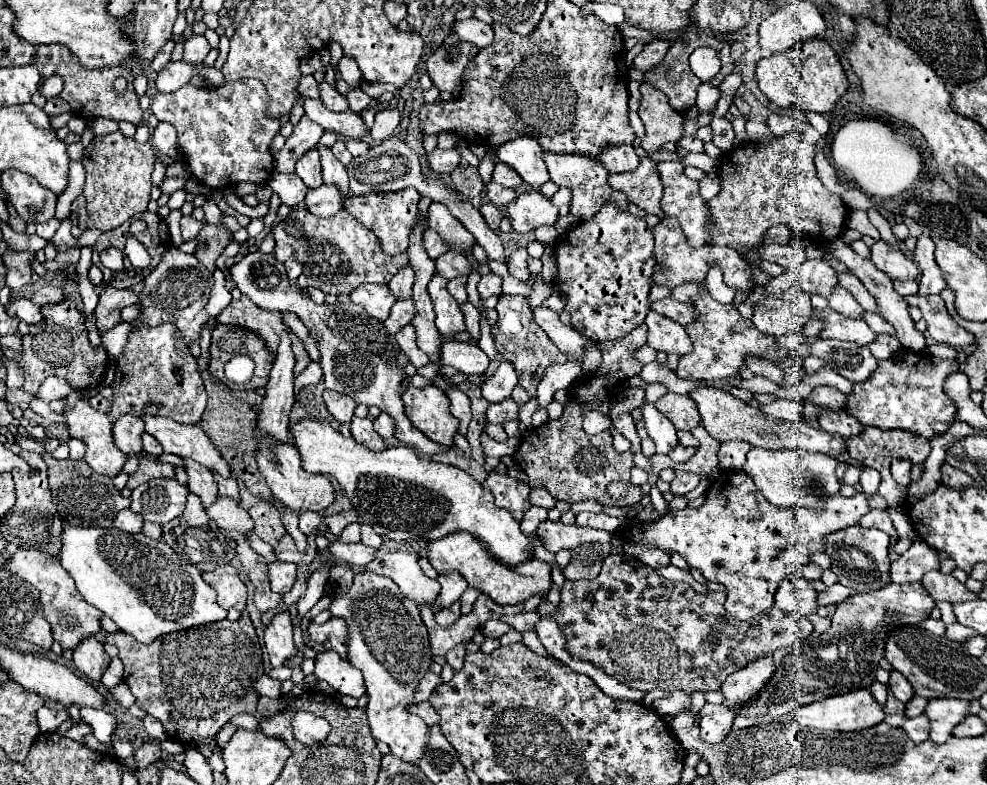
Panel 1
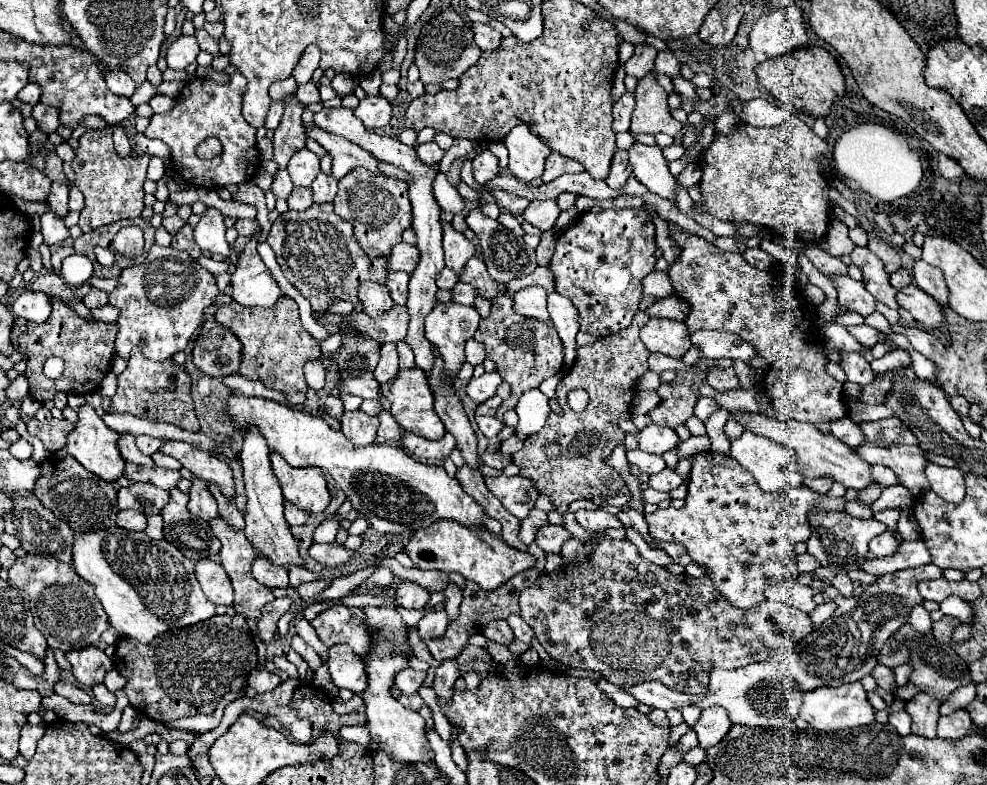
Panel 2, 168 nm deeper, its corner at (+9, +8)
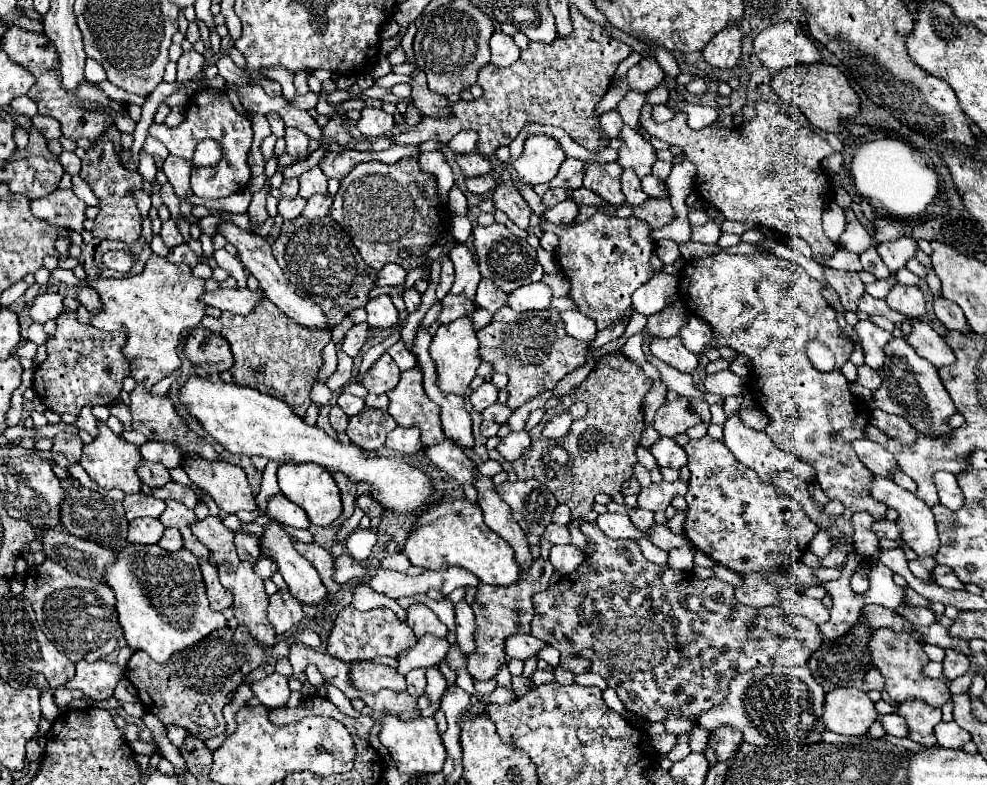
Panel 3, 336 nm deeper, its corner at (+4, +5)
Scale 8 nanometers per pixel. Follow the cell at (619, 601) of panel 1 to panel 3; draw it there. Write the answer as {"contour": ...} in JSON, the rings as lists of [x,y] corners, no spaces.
{"contour":[[[583,522],[581,524],[581,532],[587,536],[587,540],[597,540],[597,552],[591,552],[589,558],[585,558],[585,562],[569,576],[561,578],[553,588],[547,588],[545,592],[537,594],[533,604],[535,604],[535,618],[533,618],[533,626],[531,626],[531,634],[547,644],[551,644],[553,648],[557,648],[561,652],[561,666],[573,674],[581,674],[581,672],[595,672],[599,676],[603,676],[609,684],[609,688],[613,688],[619,696],[619,700],[625,704],[625,708],[629,712],[633,712],[635,716],[649,720],[649,722],[663,722],[667,710],[677,710],[681,714],[685,714],[687,720],[697,722],[697,718],[711,710],[713,706],[719,706],[721,700],[725,700],[727,692],[729,692],[729,682],[733,676],[741,674],[741,672],[749,672],[757,666],[773,666],[773,664],[781,664],[781,666],[803,666],[811,654],[823,644],[823,634],[819,630],[817,624],[801,618],[801,616],[793,616],[787,614],[783,608],[779,606],[765,606],[765,608],[751,608],[745,606],[741,602],[735,600],[735,586],[719,580],[719,578],[697,578],[693,574],[693,570],[673,570],[673,568],[661,568],[649,560],[645,560],[641,548],[637,546],[635,540],[613,540],[609,536],[605,536],[599,526],[595,522]]]}

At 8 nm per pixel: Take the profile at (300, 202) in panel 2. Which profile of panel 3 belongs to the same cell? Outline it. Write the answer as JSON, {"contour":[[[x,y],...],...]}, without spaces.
{"contour":[[[301,196],[297,198],[281,198],[279,204],[277,204],[277,212],[285,218],[285,220],[293,220],[301,214],[301,210],[305,208],[305,202]]]}

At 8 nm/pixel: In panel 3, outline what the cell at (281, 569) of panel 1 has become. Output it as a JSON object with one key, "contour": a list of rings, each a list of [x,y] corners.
{"contour":[[[259,558],[257,564],[253,566],[253,570],[265,580],[265,578],[271,578],[273,576],[273,572],[277,570],[277,564],[273,560],[269,560],[269,558]]]}

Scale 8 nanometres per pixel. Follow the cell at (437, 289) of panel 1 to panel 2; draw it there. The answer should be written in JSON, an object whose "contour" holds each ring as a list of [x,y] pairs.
{"contour":[[[436,301],[436,307],[426,317],[426,339],[438,347],[444,369],[452,377],[464,363],[464,343],[474,335],[478,321],[476,307],[442,301]]]}

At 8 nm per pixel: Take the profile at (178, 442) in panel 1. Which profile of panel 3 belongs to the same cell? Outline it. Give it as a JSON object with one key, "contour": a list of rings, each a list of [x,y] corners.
{"contour":[[[197,460],[183,468],[189,474],[189,478],[213,498],[219,510],[227,514],[237,514],[239,510],[247,512],[259,510],[247,474],[241,466],[229,464],[225,460],[219,462]]]}

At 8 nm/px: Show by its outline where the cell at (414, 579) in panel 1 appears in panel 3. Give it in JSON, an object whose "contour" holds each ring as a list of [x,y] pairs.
{"contour":[[[415,604],[415,606],[409,608],[407,624],[413,630],[415,638],[421,638],[425,634],[433,634],[437,638],[445,638],[445,634],[447,634],[447,626],[433,614],[433,610],[429,610],[423,604]]]}

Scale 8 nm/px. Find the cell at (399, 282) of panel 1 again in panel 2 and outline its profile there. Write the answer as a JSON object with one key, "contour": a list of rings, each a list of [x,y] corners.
{"contour":[[[388,271],[388,275],[386,275],[386,287],[390,289],[394,303],[398,303],[398,305],[406,305],[408,279],[410,279],[410,275],[404,271]]]}

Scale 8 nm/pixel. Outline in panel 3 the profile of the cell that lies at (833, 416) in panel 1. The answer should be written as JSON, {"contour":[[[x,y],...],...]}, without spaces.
{"contour":[[[861,438],[857,442],[853,442],[853,450],[857,452],[859,460],[877,476],[885,476],[885,478],[893,478],[893,474],[897,472],[897,460],[891,452],[887,452],[883,446],[877,446],[875,442],[871,442],[869,438]]]}

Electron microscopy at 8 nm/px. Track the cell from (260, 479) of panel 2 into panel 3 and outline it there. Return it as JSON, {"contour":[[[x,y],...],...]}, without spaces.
{"contour":[[[279,524],[265,526],[261,546],[277,562],[293,598],[307,606],[319,606],[325,602],[327,588],[323,586],[317,570],[313,570],[313,566],[301,558],[301,554],[297,554],[291,536]]]}

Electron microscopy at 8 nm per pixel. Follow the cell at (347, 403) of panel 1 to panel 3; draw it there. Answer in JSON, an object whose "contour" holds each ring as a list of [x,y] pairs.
{"contour":[[[339,406],[331,408],[329,422],[331,422],[331,426],[333,426],[335,432],[345,432],[345,428],[347,428],[347,416],[345,416],[345,412]]]}

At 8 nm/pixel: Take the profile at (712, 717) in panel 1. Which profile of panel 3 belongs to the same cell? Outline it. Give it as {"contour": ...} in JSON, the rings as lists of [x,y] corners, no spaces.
{"contour":[[[717,728],[713,734],[711,734],[711,744],[715,748],[715,754],[717,754],[717,760],[719,762],[727,762],[731,760],[739,746],[743,742],[743,734],[739,730],[729,730],[729,728]]]}

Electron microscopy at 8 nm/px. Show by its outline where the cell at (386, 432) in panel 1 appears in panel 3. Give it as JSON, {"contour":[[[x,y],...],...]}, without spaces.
{"contour":[[[397,426],[387,434],[385,446],[401,454],[417,454],[423,448],[419,432],[415,428],[401,428],[401,426]]]}

